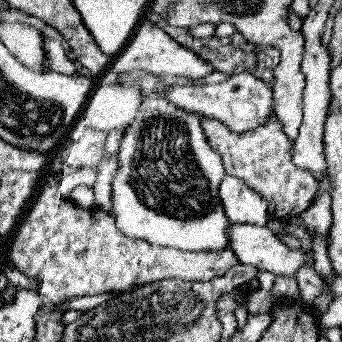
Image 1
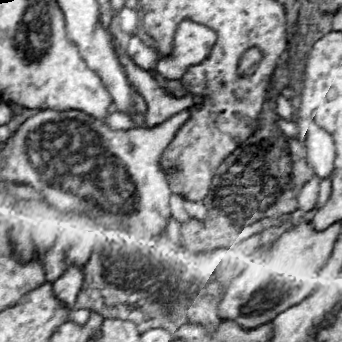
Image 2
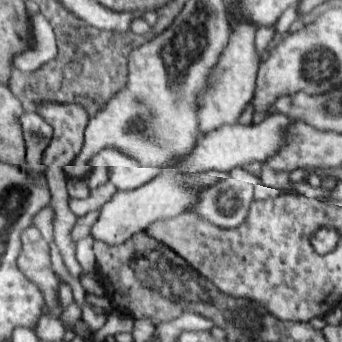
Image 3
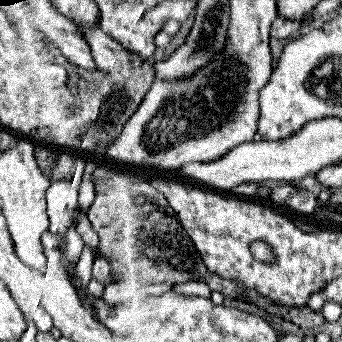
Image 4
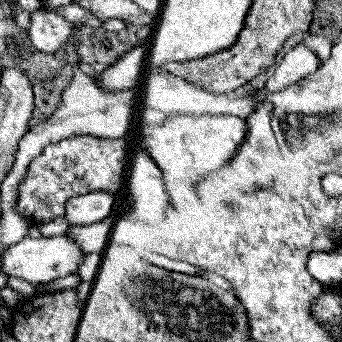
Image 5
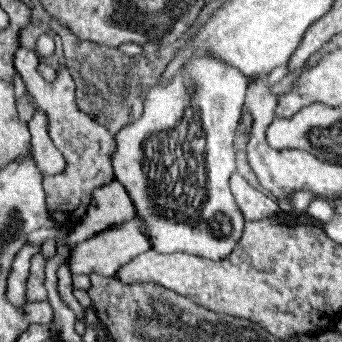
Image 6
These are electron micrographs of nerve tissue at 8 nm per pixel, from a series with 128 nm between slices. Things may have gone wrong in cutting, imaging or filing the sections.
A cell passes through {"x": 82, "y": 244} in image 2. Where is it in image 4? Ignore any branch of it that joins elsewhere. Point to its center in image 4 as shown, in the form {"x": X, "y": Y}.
{"x": 138, "y": 35}

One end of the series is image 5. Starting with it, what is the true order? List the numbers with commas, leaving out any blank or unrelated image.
5, 1, 6, 3, 4, 2

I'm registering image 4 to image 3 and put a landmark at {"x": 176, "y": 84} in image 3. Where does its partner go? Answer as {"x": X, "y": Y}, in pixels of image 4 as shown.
{"x": 182, "y": 97}

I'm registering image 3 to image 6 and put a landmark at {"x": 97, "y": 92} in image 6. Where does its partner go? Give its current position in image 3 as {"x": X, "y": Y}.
{"x": 81, "y": 60}

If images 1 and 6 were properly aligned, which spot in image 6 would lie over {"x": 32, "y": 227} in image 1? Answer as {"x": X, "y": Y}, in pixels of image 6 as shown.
{"x": 309, "y": 267}

